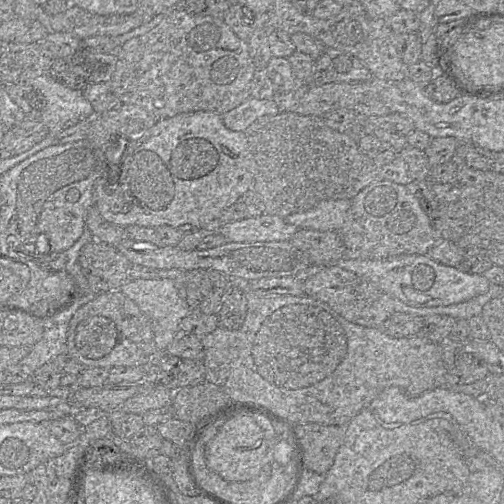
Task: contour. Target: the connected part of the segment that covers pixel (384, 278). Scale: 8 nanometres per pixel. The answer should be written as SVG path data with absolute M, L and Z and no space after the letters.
M402 255L387 259L338 260L335 265L371 282L380 290L412 307L448 306L487 292L491 283L483 274L470 274L460 267L446 266L425 255Z

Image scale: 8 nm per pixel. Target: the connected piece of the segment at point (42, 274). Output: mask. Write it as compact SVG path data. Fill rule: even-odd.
M26 260L30 281L8 301L15 307L44 315L72 304L78 288L65 271L44 270L37 260Z

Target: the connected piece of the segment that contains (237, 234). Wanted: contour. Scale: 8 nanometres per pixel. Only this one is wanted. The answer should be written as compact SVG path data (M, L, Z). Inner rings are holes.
M269 214L222 224L219 229L229 243L290 241L297 230L283 217Z

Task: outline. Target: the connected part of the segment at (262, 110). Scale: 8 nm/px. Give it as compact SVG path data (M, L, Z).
M248 98L239 106L221 115L223 124L231 131L244 132L257 118L276 115L280 111L273 99Z

